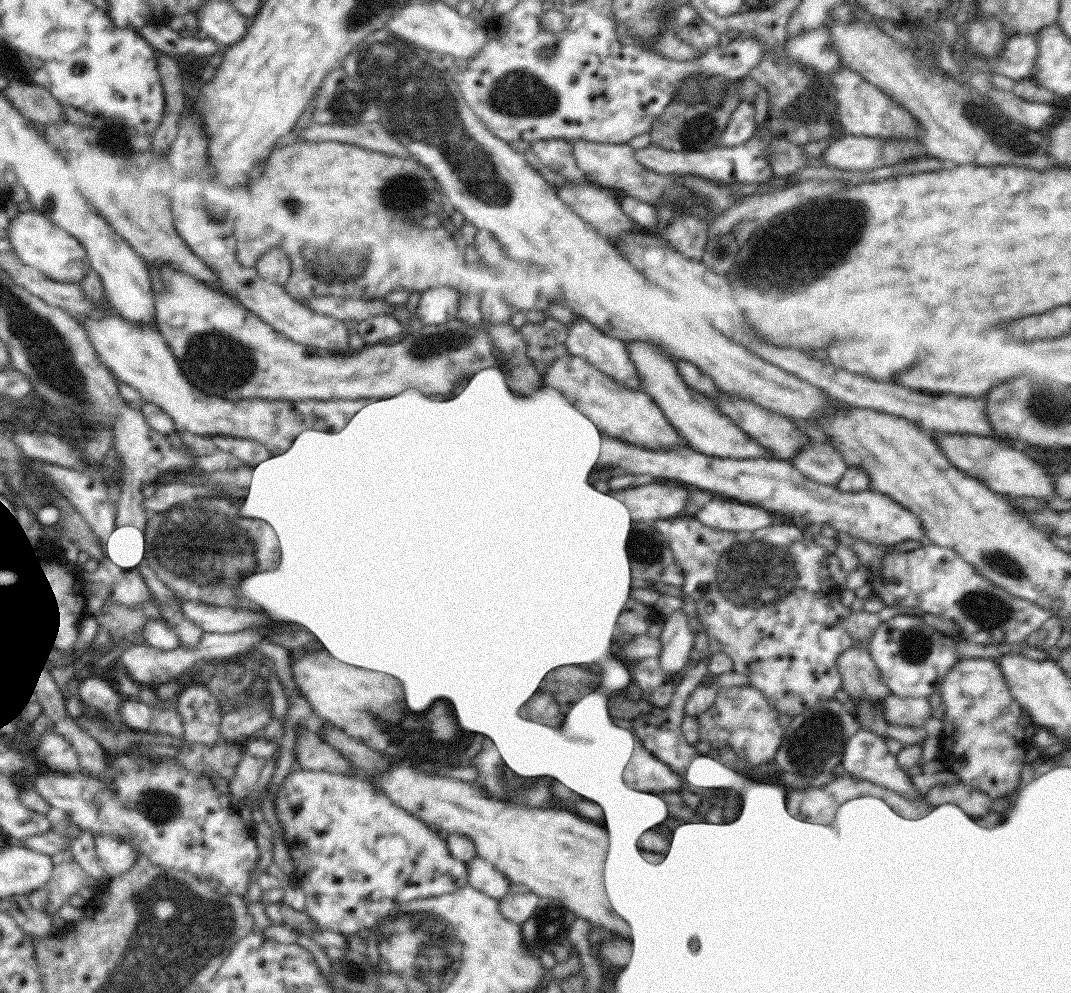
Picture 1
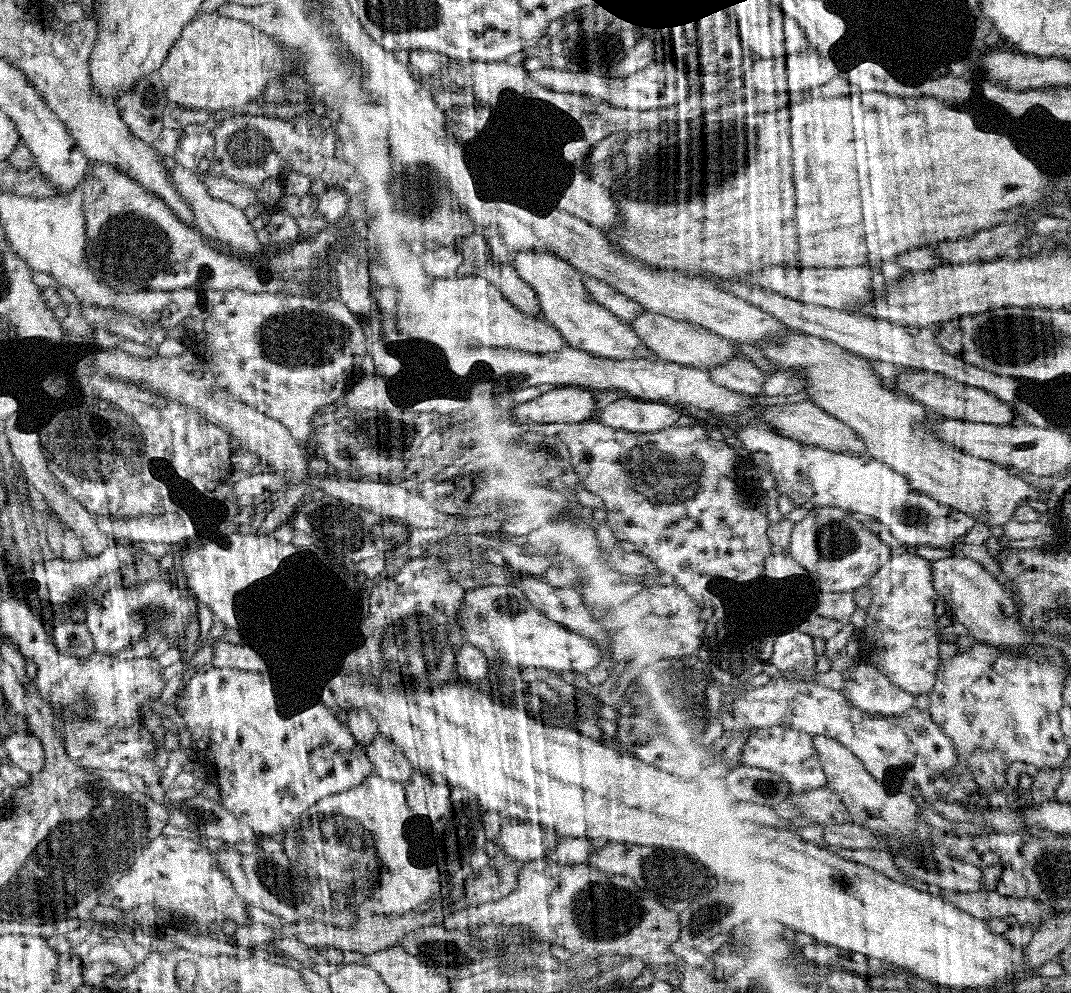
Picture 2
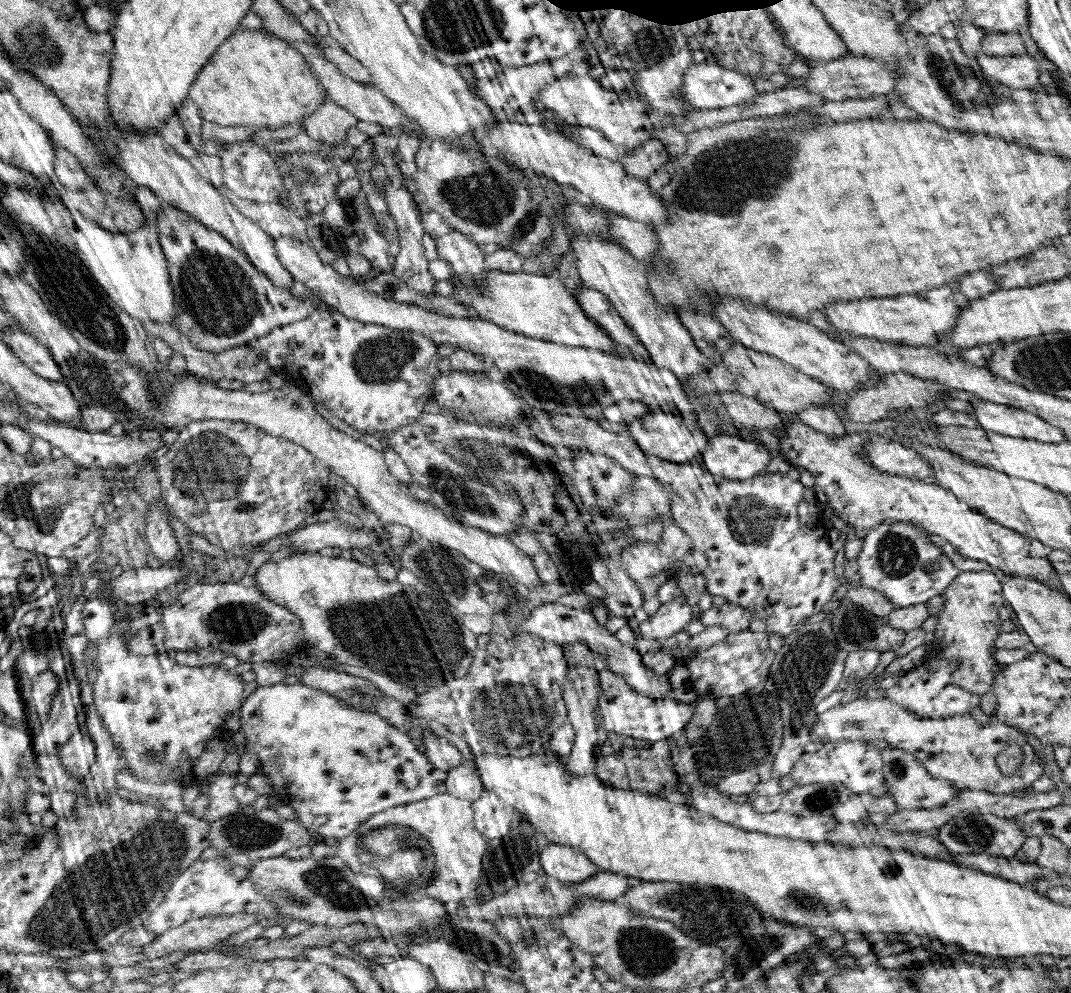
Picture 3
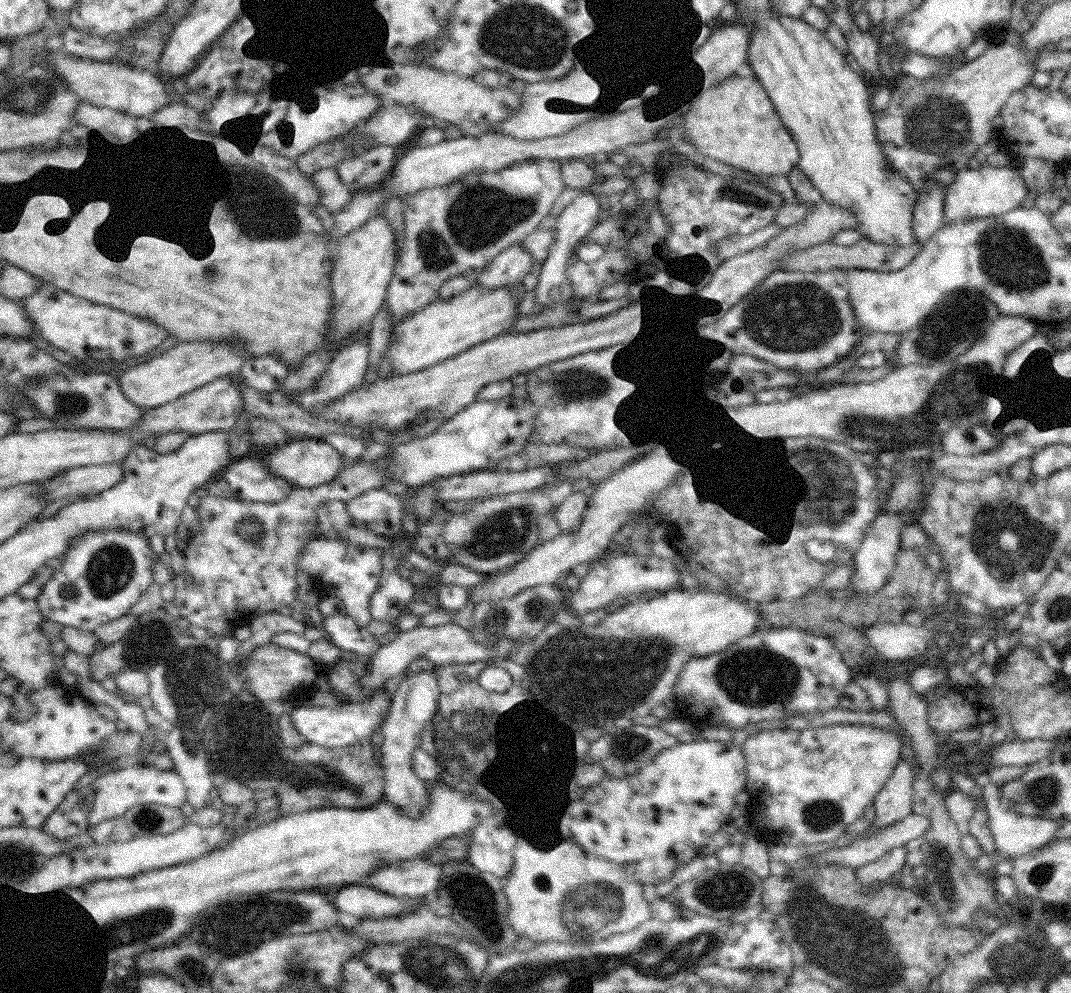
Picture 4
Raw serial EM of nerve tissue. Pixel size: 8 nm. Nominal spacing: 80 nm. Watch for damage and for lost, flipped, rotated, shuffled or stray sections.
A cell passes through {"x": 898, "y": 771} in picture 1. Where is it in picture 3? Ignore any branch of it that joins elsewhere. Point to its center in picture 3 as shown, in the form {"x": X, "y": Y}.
{"x": 859, "y": 664}

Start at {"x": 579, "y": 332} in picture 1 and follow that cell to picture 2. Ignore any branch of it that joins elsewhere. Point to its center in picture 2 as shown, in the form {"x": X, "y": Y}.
{"x": 514, "y": 292}

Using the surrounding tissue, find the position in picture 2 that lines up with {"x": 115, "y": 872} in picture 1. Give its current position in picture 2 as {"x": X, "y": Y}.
{"x": 33, "y": 776}

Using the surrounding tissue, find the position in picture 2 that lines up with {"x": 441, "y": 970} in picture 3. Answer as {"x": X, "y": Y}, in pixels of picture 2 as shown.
{"x": 387, "y": 977}

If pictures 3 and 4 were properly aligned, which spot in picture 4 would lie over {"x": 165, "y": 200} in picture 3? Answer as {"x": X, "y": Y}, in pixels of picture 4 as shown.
{"x": 832, "y": 243}

